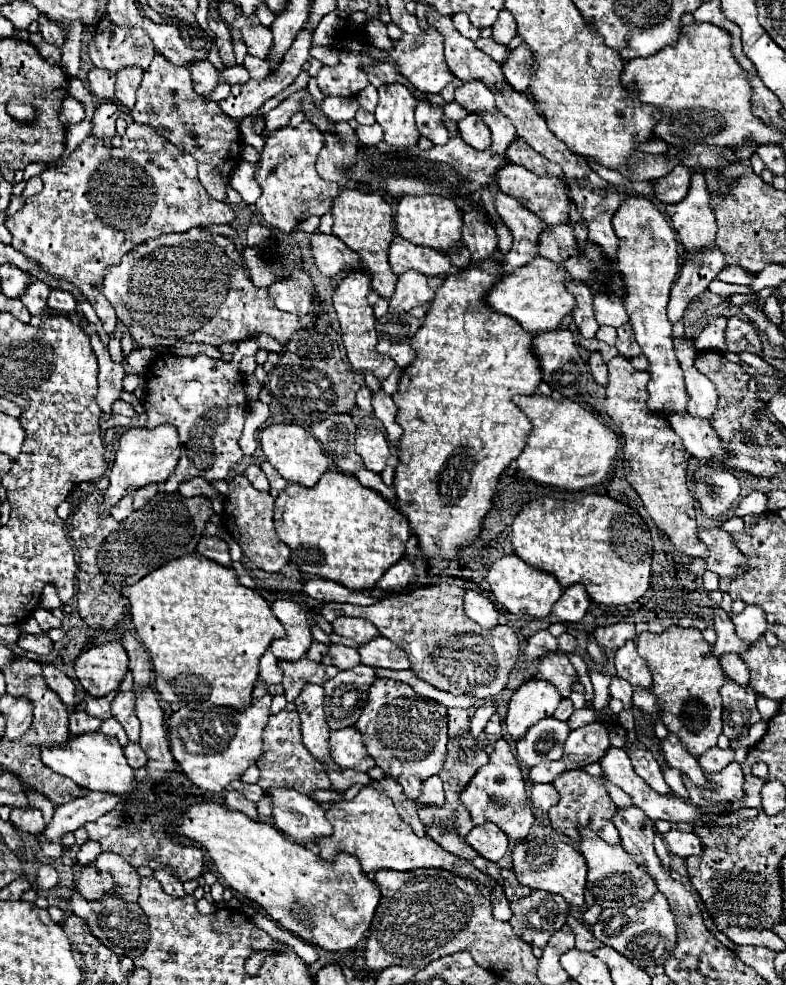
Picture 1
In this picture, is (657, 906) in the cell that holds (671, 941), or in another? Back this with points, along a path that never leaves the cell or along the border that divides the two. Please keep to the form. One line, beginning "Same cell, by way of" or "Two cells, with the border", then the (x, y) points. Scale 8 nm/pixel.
Same cell, by way of (666, 923)

